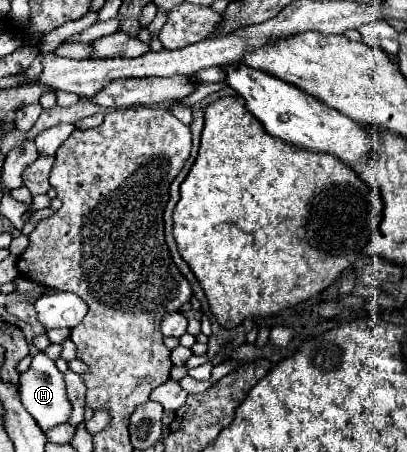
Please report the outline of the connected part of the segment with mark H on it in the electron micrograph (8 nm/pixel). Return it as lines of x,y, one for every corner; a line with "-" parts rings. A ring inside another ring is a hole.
37,353
33,357
31,367
25,373
21,373
21,379
19,379
19,397
21,397
23,407
29,411
29,415
37,421
37,425
43,431
47,431
47,429
51,429
51,427
55,427
59,423
65,423
69,413
71,413
71,403
67,401
63,373
43,353

